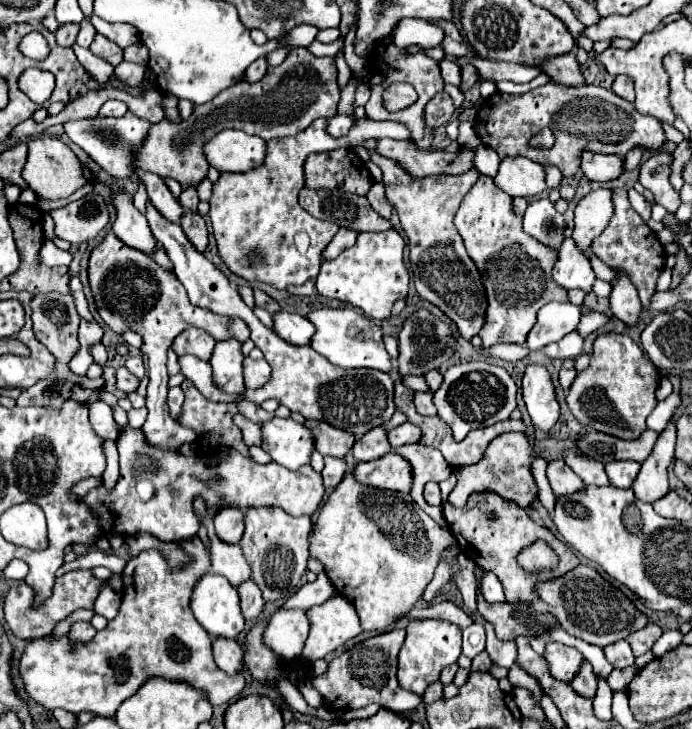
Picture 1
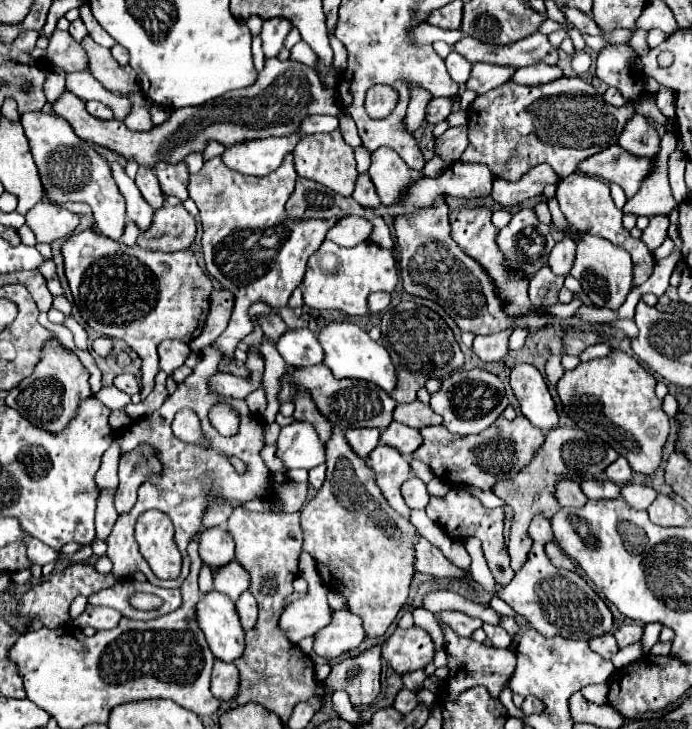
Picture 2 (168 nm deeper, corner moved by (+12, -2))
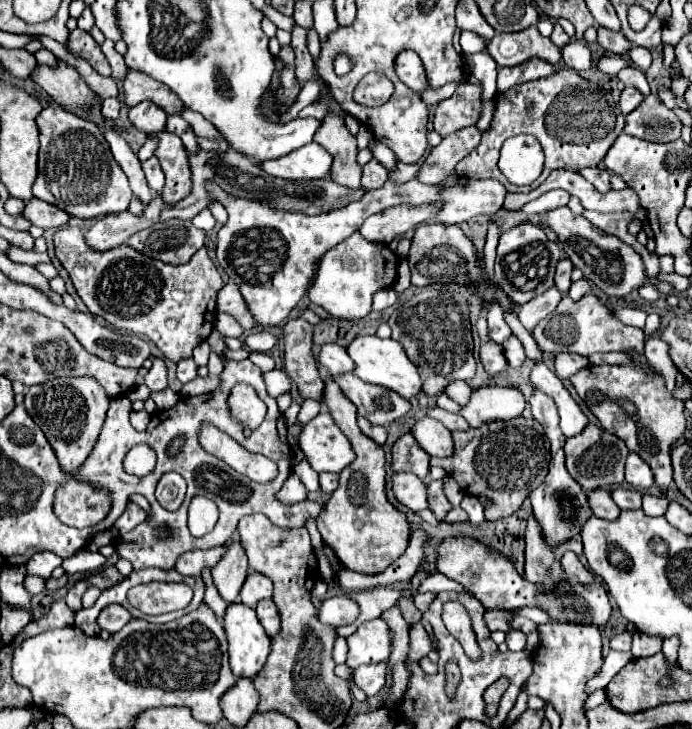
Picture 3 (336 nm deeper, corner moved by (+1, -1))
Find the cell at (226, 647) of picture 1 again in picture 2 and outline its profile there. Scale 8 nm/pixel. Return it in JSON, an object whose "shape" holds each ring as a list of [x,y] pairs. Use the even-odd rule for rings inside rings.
{"shape":[[[214,660],[214,670],[212,670],[212,694],[230,700],[238,692],[238,668],[234,662],[222,662]]]}

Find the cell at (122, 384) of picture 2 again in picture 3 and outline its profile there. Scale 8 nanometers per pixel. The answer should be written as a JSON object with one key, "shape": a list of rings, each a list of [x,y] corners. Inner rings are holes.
{"shape":[[[159,357],[153,359],[153,367],[145,375],[145,385],[151,391],[159,391],[159,389],[167,387],[167,367],[165,367],[163,359],[159,359]]]}

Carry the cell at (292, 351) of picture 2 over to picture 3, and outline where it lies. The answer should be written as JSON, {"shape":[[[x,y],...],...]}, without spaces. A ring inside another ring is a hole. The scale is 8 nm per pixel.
{"shape":[[[323,345],[319,355],[317,355],[317,361],[327,367],[327,371],[337,377],[337,375],[343,375],[343,373],[351,373],[355,369],[355,363],[351,361],[347,349],[339,347],[339,345]]]}

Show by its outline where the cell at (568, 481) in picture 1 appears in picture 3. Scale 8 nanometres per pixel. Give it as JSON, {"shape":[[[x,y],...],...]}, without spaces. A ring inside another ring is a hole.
{"shape":[[[597,489],[589,493],[589,501],[591,501],[591,509],[593,515],[599,519],[607,519],[607,521],[615,521],[621,513],[621,509],[615,505],[611,491],[609,489]]]}

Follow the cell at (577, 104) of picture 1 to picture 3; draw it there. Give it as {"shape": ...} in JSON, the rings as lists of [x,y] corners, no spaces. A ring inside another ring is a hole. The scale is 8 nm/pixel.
{"shape":[[[561,69],[551,77],[525,81],[521,85],[507,89],[505,93],[499,93],[495,117],[489,131],[483,133],[481,143],[465,159],[461,159],[455,169],[461,177],[469,179],[487,179],[487,177],[497,179],[507,187],[509,193],[515,193],[519,191],[519,187],[509,183],[505,175],[497,169],[497,159],[501,145],[507,137],[529,133],[539,139],[545,151],[545,169],[541,177],[527,187],[529,191],[533,191],[555,169],[579,171],[583,167],[595,167],[605,157],[609,147],[615,143],[623,127],[625,127],[625,117],[621,115],[619,105],[613,101],[609,91],[583,79],[573,69]]]}

